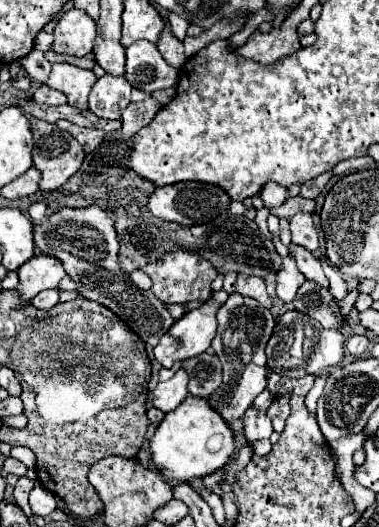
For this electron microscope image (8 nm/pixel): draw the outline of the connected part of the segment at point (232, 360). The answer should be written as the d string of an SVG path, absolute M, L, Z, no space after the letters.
M231 294L217 312L217 336L213 340L213 350L223 364L223 384L207 398L207 402L223 416L227 424L235 418L241 418L247 406L251 406L253 400L267 388L265 344L273 328L275 320L271 312L247 296Z

